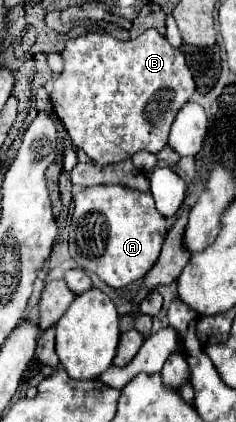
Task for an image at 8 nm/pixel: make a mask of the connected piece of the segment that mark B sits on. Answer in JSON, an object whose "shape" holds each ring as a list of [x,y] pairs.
{"shape":[[[146,30],[134,40],[118,40],[110,34],[88,34],[74,38],[60,52],[64,70],[54,82],[50,100],[76,148],[82,148],[98,164],[114,164],[132,158],[136,152],[160,152],[170,134],[178,110],[190,100],[196,84],[184,54],[156,30]]]}

